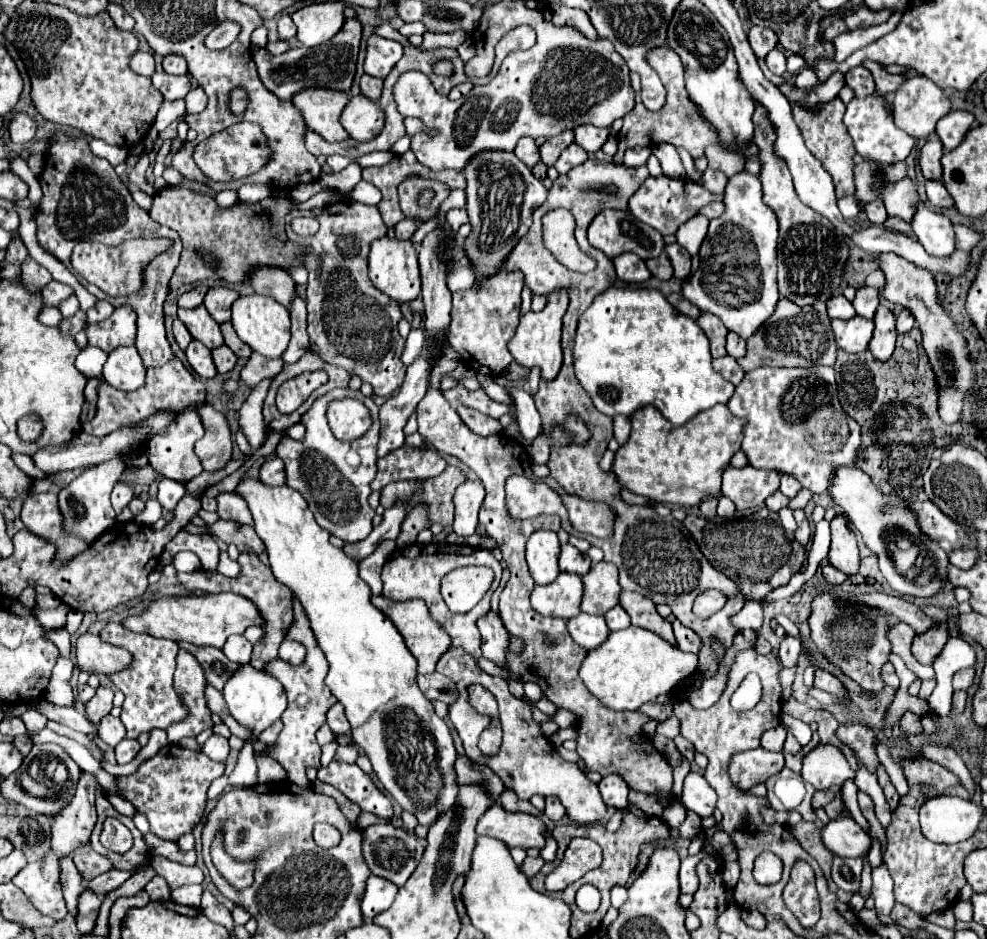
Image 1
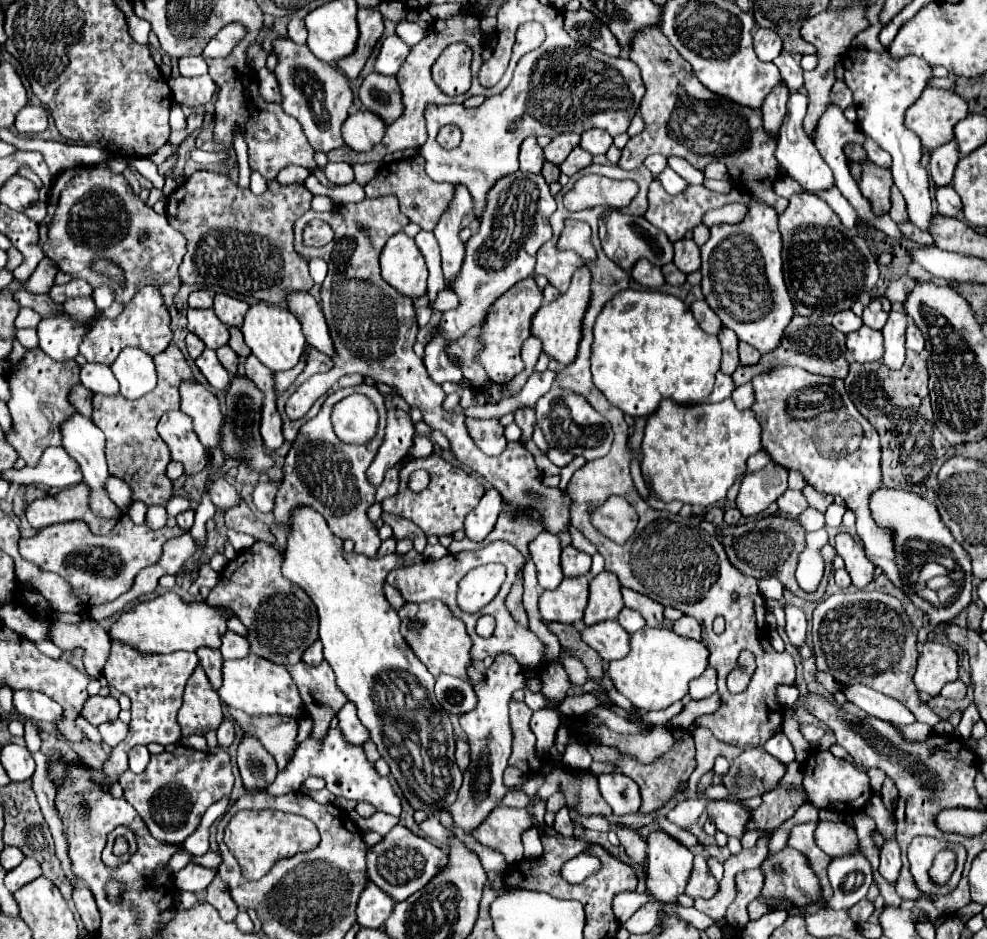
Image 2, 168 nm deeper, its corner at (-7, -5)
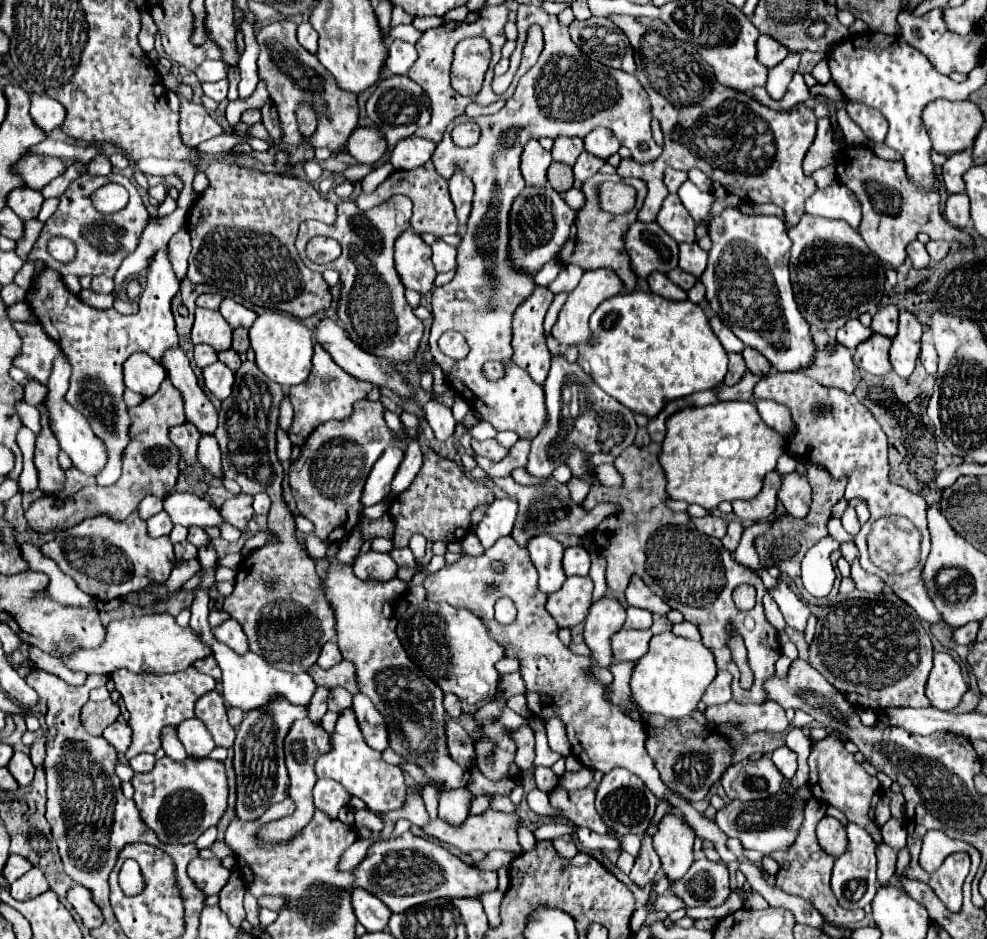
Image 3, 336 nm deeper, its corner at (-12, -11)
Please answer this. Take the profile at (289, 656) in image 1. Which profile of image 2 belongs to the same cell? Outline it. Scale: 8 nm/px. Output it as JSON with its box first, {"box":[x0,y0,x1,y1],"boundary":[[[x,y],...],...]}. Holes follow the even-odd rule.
{"box":[302,641,322,665],"boundary":[[[314,641],[304,653],[302,653],[302,663],[306,665],[318,665],[322,661],[322,643],[320,641]]]}

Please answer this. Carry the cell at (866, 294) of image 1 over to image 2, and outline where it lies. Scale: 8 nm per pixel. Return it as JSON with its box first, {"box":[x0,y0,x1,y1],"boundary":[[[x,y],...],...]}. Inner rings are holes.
{"box":[862,297,890,329],"boundary":[[[874,297],[870,305],[864,307],[862,321],[872,329],[882,329],[890,313],[890,301],[886,297]]]}

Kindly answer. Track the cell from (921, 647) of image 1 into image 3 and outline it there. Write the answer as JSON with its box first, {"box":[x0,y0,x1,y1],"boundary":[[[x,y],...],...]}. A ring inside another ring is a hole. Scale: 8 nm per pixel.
{"box":[927,653,967,711],"boundary":[[[935,653],[933,671],[927,681],[927,697],[931,707],[939,711],[951,711],[961,703],[967,691],[967,683],[961,675],[961,667],[949,653]]]}

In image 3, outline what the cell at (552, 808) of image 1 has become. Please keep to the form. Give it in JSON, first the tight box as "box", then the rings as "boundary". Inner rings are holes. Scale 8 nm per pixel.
{"box":[553,835,577,859],"boundary":[[[563,835],[563,837],[553,839],[553,847],[555,847],[555,851],[557,851],[557,855],[559,855],[559,857],[571,859],[571,857],[575,857],[575,855],[577,855],[577,847],[575,847],[575,843],[573,843],[571,835]]]}

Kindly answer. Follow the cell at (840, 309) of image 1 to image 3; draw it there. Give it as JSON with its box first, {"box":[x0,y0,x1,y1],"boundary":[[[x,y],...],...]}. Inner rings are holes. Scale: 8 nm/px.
{"box":[837,319,873,349],"boundary":[[[853,319],[853,321],[847,321],[847,325],[843,325],[843,329],[837,331],[837,341],[841,345],[845,345],[847,349],[855,349],[859,343],[867,341],[871,335],[873,335],[871,329],[863,327],[859,323],[859,319]]]}

